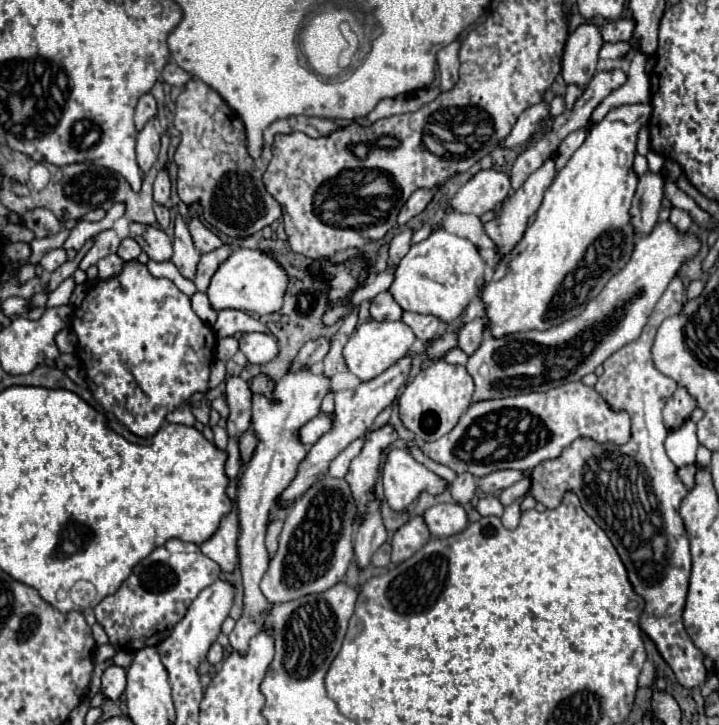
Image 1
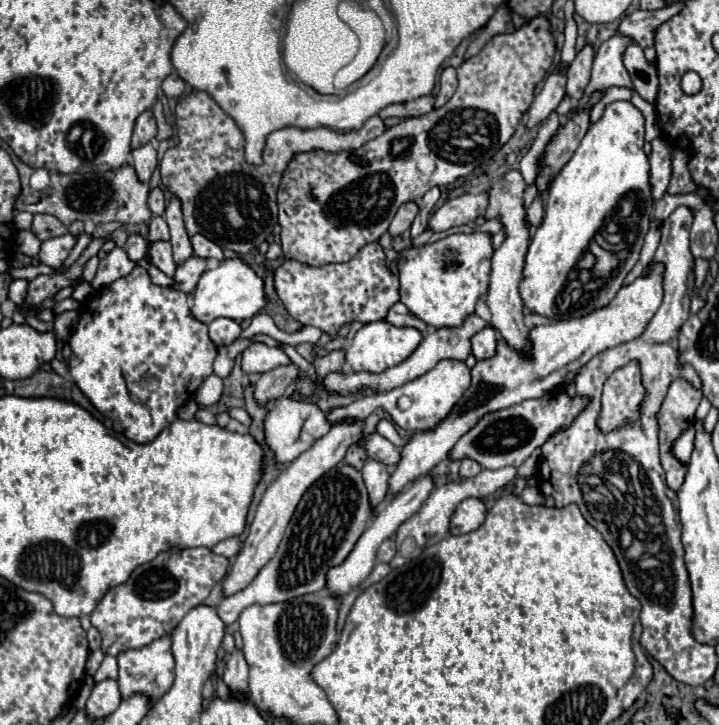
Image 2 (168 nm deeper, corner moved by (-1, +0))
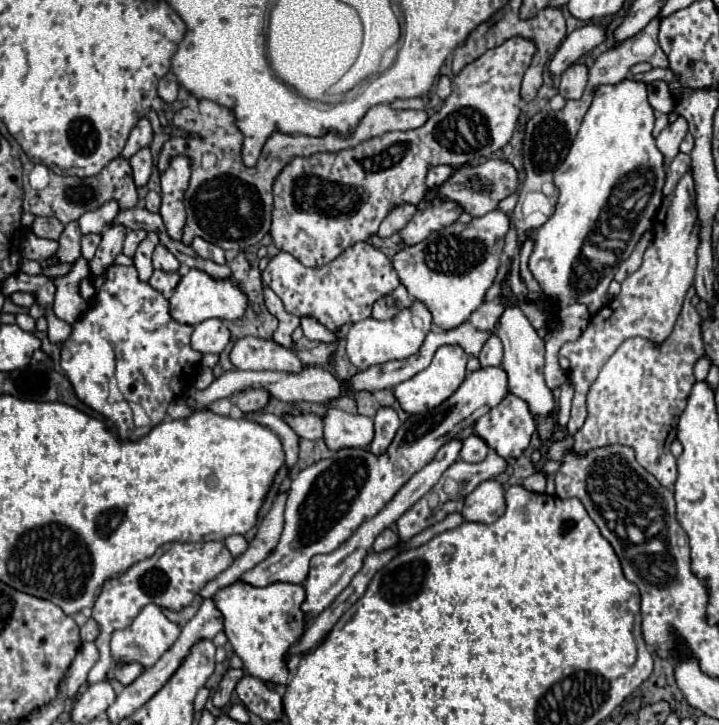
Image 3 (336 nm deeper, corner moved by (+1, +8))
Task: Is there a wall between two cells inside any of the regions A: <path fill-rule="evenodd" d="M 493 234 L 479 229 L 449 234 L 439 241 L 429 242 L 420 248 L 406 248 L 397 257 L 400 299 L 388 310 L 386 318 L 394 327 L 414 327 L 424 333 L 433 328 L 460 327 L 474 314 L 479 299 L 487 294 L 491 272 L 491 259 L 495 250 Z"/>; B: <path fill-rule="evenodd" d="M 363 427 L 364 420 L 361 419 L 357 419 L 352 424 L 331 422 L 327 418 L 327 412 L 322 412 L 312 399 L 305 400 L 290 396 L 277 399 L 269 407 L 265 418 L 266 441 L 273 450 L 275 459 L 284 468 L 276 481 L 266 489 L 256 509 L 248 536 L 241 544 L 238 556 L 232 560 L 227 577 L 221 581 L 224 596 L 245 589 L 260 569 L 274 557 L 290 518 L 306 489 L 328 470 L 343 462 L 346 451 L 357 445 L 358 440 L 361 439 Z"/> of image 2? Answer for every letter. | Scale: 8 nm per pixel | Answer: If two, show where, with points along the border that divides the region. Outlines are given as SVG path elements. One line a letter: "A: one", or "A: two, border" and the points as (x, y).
A: two, border (398, 300), (402, 301), (429, 328)
B: two, border (334, 423), (310, 447), (284, 467)

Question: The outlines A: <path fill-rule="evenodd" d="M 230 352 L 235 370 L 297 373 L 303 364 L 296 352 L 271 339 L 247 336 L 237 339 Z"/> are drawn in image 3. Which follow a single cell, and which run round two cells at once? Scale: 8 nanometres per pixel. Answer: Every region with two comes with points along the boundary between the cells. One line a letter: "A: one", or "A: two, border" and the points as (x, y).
A: one

